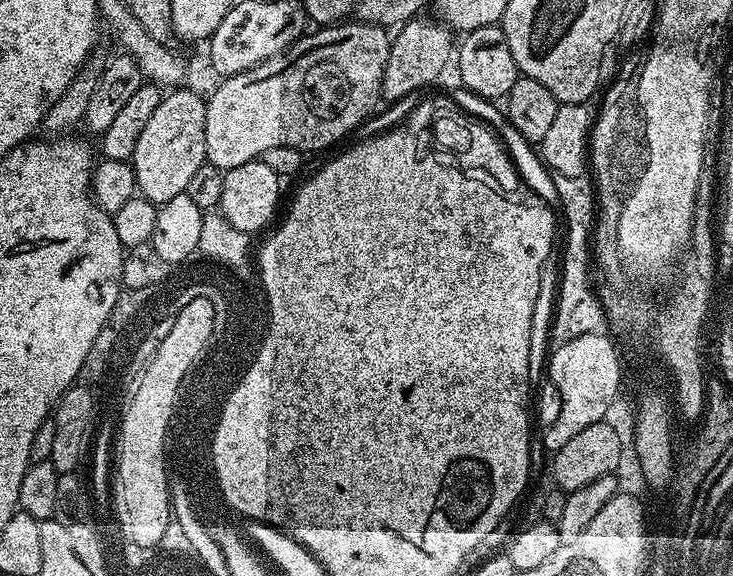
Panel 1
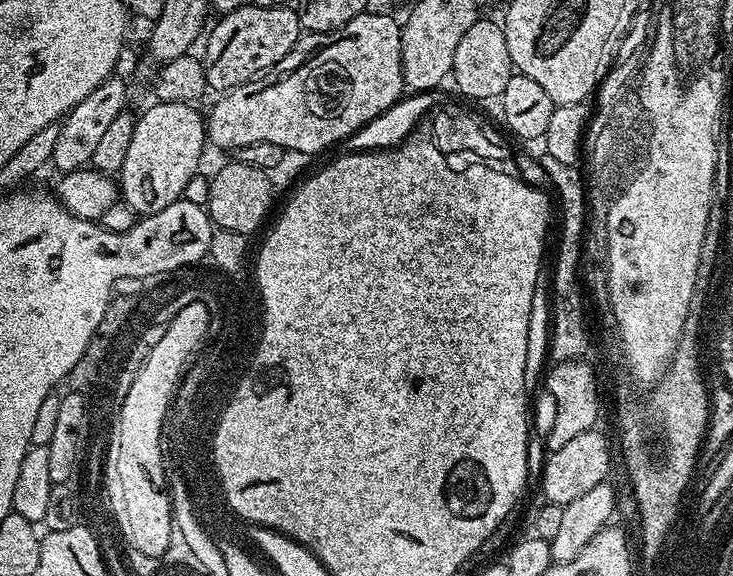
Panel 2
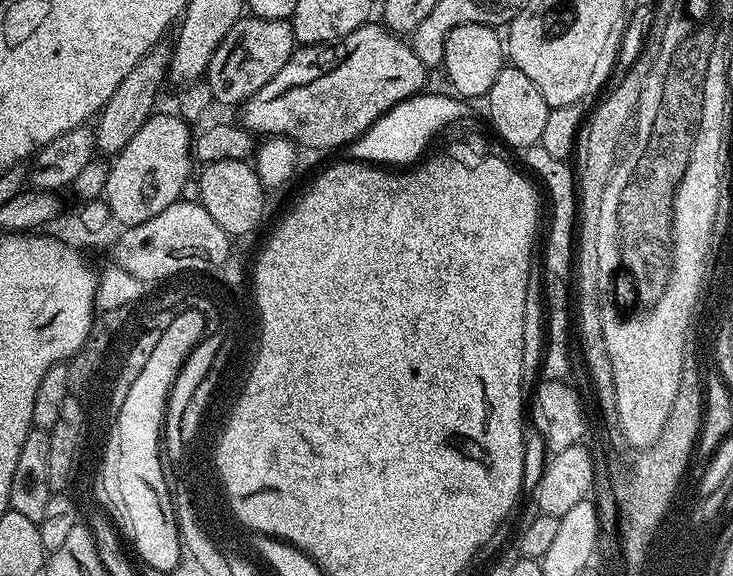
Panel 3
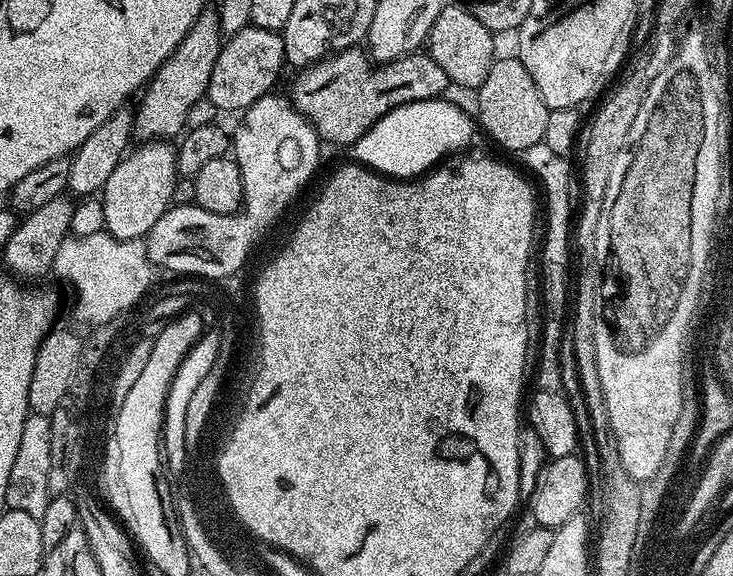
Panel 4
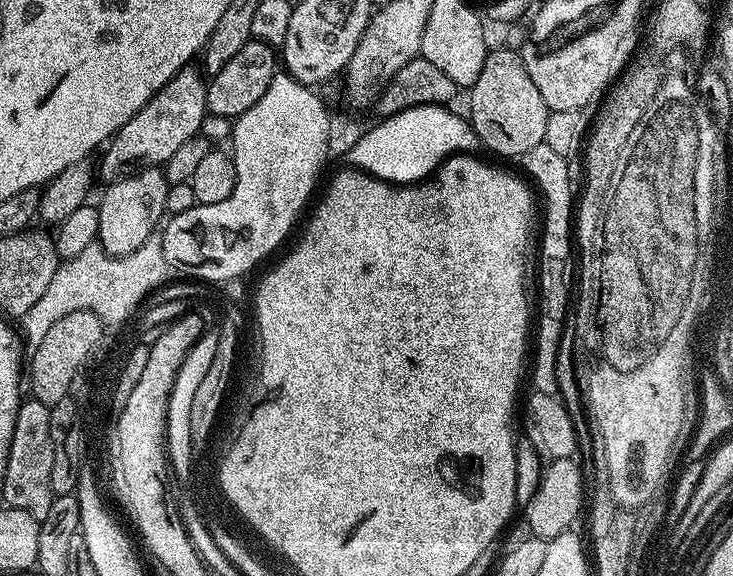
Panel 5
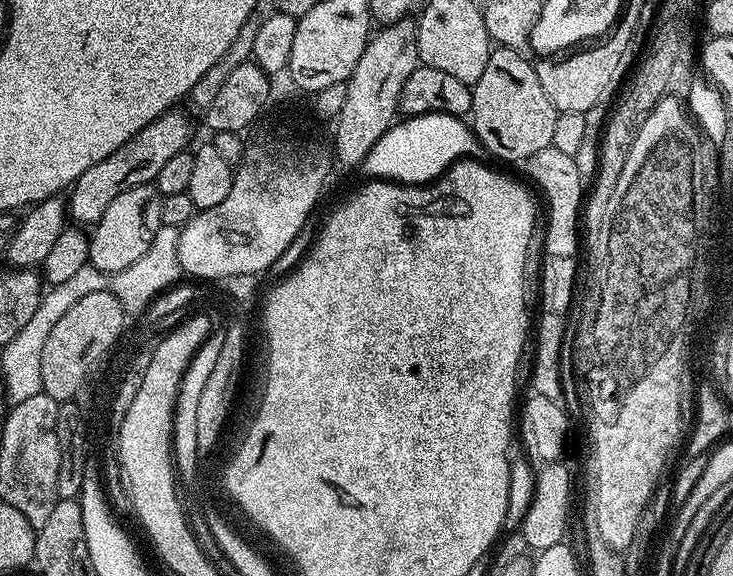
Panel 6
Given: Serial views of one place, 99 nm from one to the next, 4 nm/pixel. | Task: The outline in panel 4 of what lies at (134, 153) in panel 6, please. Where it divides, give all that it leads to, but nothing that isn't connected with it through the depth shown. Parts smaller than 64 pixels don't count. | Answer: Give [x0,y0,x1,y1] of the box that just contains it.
[132,10,221,141]

